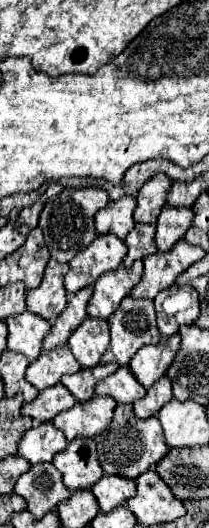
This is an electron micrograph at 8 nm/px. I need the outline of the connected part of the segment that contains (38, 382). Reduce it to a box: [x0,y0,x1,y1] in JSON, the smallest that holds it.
[25,346,81,390]

